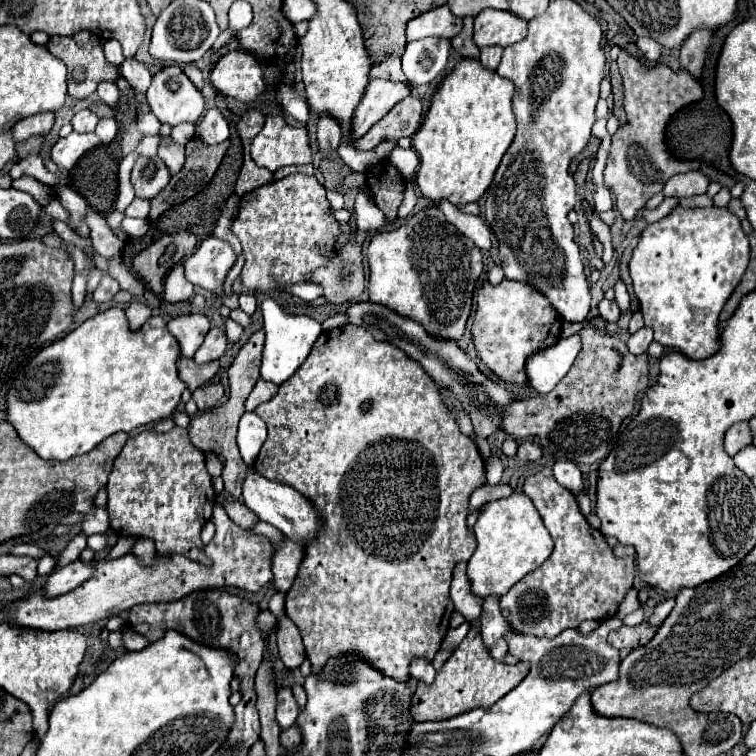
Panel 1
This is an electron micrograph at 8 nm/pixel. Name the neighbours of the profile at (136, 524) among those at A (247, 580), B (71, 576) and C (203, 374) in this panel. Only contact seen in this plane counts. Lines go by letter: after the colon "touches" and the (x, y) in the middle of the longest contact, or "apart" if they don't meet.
A: touches (187, 556)
B: apart
C: apart

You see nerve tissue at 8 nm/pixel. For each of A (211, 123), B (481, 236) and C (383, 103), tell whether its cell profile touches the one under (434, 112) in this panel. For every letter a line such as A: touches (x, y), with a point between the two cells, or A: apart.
A: apart
B: touches (447, 200)
C: apart

